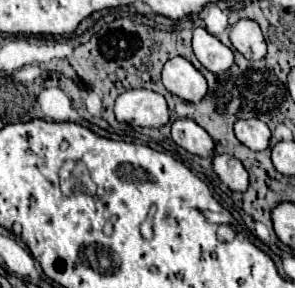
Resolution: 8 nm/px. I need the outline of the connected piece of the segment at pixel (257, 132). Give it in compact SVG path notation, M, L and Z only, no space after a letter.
M256 117L236 121L234 123L234 135L238 137L240 143L244 143L252 151L264 151L268 147L268 141L270 141L268 125L258 121Z

